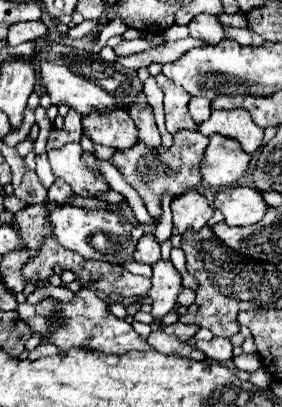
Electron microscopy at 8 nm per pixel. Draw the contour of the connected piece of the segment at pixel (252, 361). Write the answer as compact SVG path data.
M258 353L245 354L233 358L235 367L242 371L248 371L250 373L255 372L260 366L262 366L261 357Z

